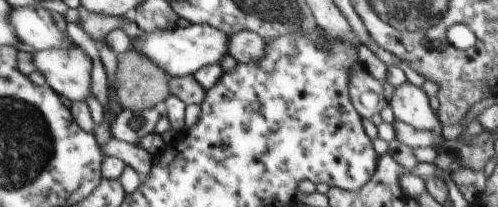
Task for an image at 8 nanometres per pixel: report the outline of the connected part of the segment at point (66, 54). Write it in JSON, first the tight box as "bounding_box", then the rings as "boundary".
{"bounding_box":[33,48,92,102],"boundary":[[[80,48],[38,50],[33,64],[44,74],[48,86],[72,102],[87,102],[92,94],[92,60]]]}

